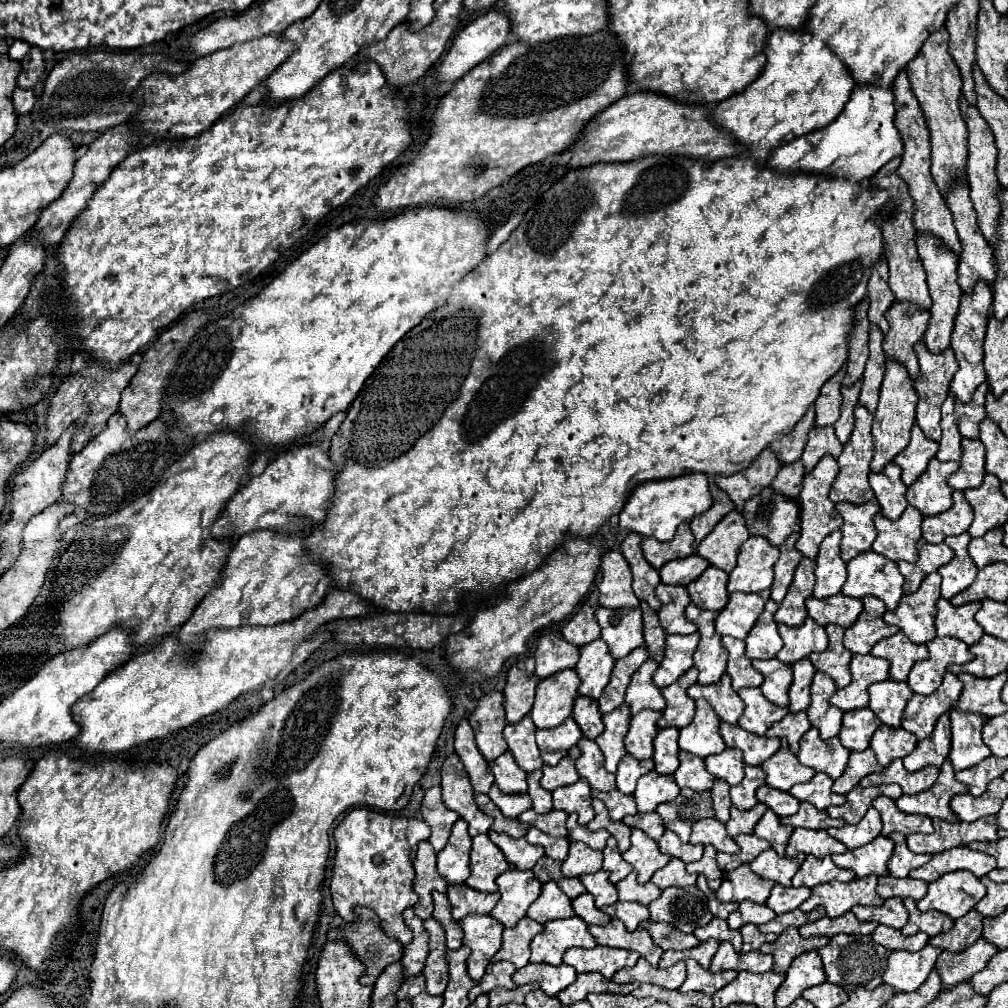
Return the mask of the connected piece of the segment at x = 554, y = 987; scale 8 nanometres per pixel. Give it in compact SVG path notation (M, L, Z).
M526 964L524 968L516 970L514 982L516 986L524 986L528 982L538 982L540 990L548 996L556 996L560 990L570 986L576 980L576 972L572 966L548 966L548 964Z

